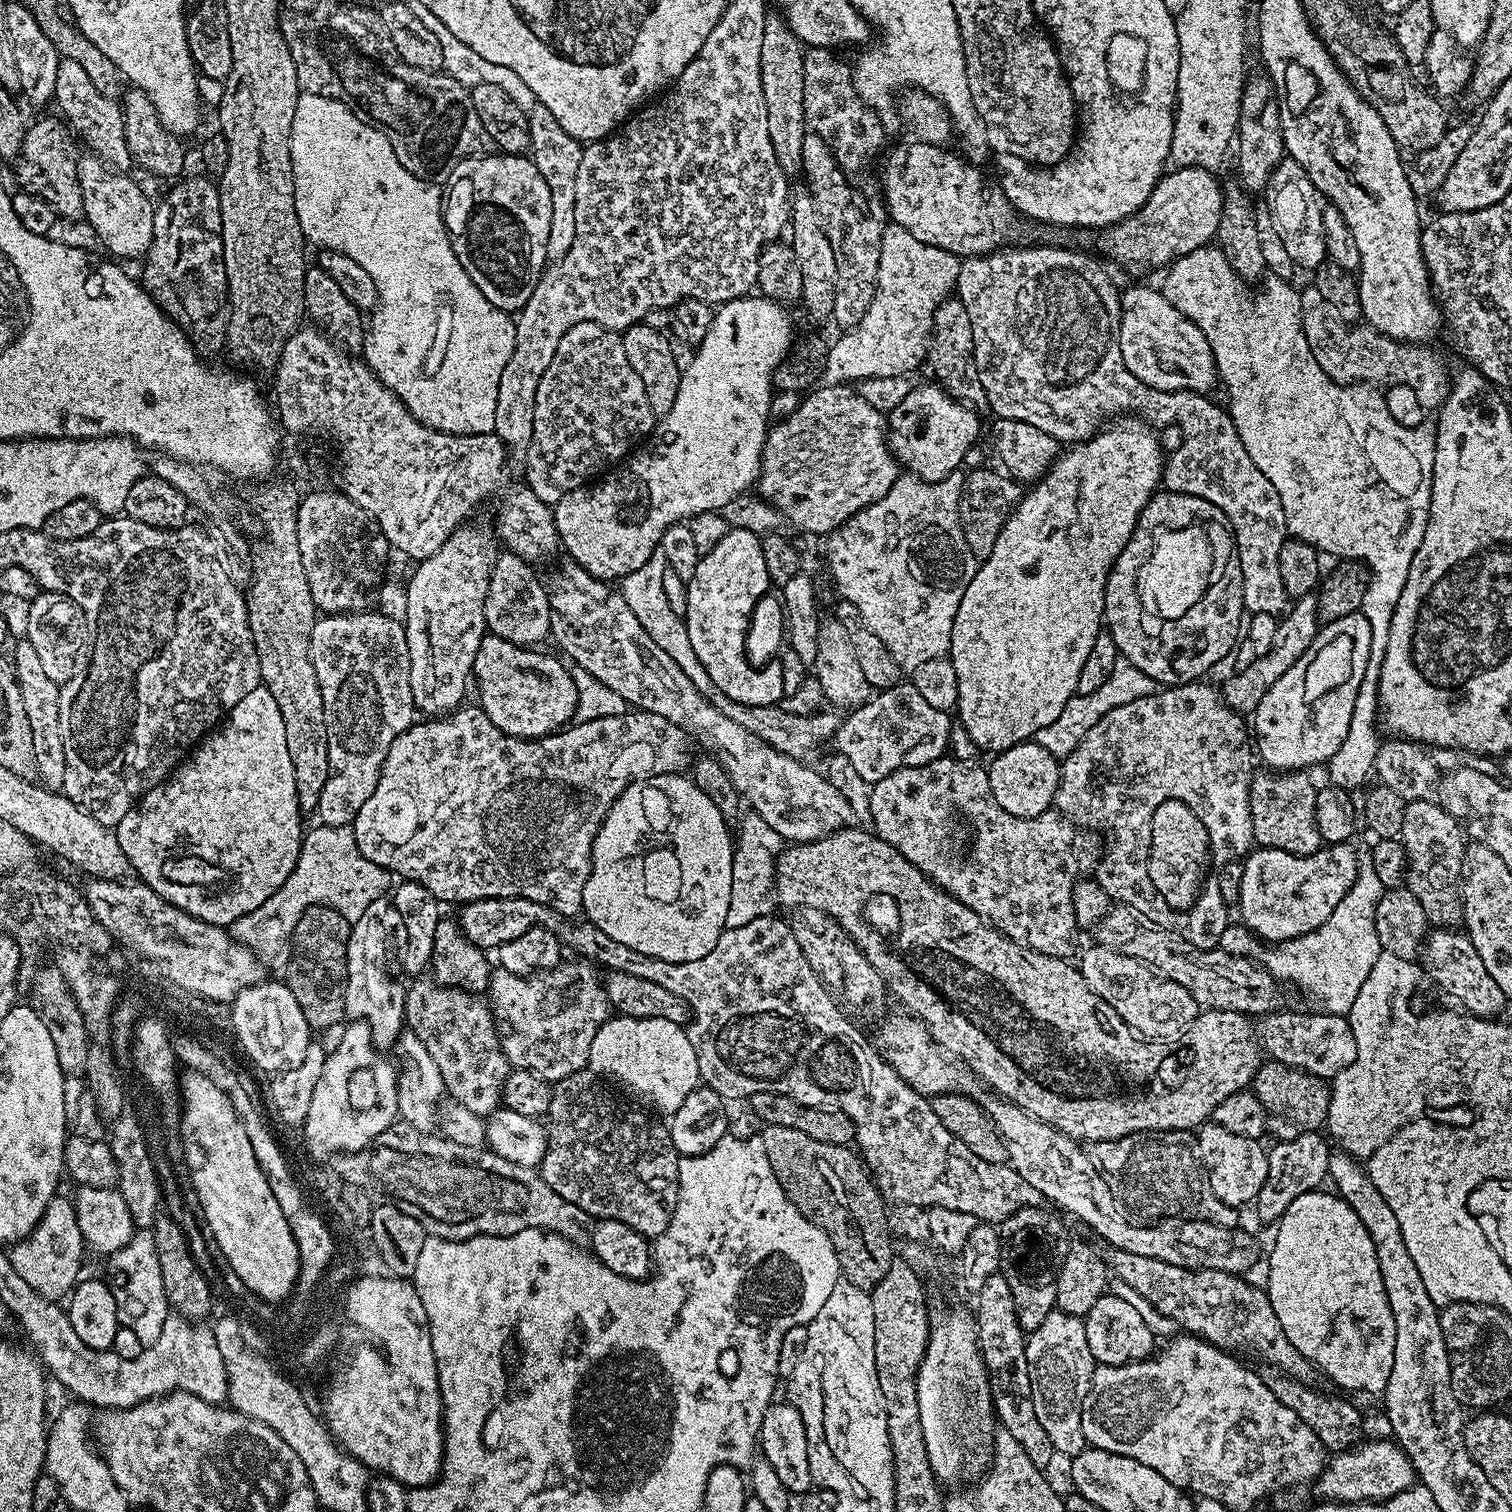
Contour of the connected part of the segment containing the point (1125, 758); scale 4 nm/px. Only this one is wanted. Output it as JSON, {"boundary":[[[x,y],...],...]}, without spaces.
{"boundary":[[[1208,682],[1168,686],[1163,690],[1151,692],[1148,696],[1134,698],[1132,704],[1118,706],[1114,710],[1110,710],[1110,714],[1106,714],[1101,720],[1094,722],[1094,726],[1090,726],[1090,730],[1086,730],[1086,738],[1082,738],[1082,742],[1078,742],[1076,749],[1070,755],[1063,757],[1060,765],[1060,785],[1056,791],[1056,799],[1054,801],[1055,807],[1067,819],[1071,820],[1073,825],[1079,826],[1081,829],[1083,829],[1082,827],[1090,828],[1096,826],[1108,835],[1109,844],[1104,848],[1104,857],[1101,858],[1100,865],[1096,868],[1094,879],[1112,902],[1140,904],[1140,908],[1144,908],[1144,904],[1148,904],[1148,876],[1144,876],[1144,852],[1148,852],[1148,845],[1151,843],[1151,819],[1154,816],[1154,810],[1157,810],[1164,800],[1181,800],[1194,815],[1197,815],[1208,828],[1208,831],[1211,833],[1211,843],[1218,846],[1218,850],[1225,861],[1239,861],[1253,851],[1254,830],[1252,829],[1252,819],[1250,818],[1250,794],[1248,791],[1252,785],[1252,777],[1254,775],[1254,767],[1252,768],[1254,744],[1250,739],[1250,728],[1249,725],[1248,728],[1244,725],[1245,717],[1241,713],[1234,711],[1229,704],[1224,703],[1224,697],[1217,689],[1215,692],[1210,685],[1204,683]]]}

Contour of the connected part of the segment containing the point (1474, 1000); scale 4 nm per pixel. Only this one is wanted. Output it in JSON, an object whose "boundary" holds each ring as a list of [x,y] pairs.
{"boundary":[[[1453,929],[1431,931],[1421,949],[1420,964],[1427,977],[1429,975],[1434,983],[1462,1004],[1461,1009],[1467,1015],[1480,1019],[1495,1019],[1508,1006],[1505,994],[1499,989],[1498,982],[1487,972],[1478,950],[1474,949],[1474,944],[1461,931]]]}

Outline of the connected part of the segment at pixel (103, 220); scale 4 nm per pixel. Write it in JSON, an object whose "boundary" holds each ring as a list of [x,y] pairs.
{"boundary":[[[84,154],[79,157],[76,165],[78,182],[82,190],[82,213],[83,219],[88,219],[90,227],[96,231],[96,236],[109,248],[111,255],[116,258],[120,256],[140,256],[147,253],[152,235],[154,234],[154,204],[148,201],[148,196],[131,180],[131,175],[117,172],[108,167],[107,164],[101,164],[95,156]]]}

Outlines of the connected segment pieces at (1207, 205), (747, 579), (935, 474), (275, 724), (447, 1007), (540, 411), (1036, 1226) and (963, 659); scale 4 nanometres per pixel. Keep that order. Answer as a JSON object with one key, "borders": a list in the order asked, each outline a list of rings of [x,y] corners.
{"borders":[[[[1181,168],[1165,171],[1150,198],[1136,209],[1134,214],[1124,218],[1122,222],[1111,224],[1099,233],[1096,244],[1100,247],[1101,257],[1109,256],[1120,264],[1164,264],[1171,265],[1172,261],[1190,254],[1194,250],[1203,248],[1213,243],[1216,231],[1222,218],[1224,205],[1224,190],[1221,181],[1216,181],[1215,171],[1207,168]]],[[[729,527],[725,531],[724,537],[711,550],[701,555],[698,566],[694,570],[694,578],[690,578],[686,583],[688,605],[683,619],[688,626],[690,646],[694,646],[694,654],[698,654],[698,662],[702,662],[702,666],[706,666],[706,674],[710,674],[710,678],[714,678],[714,686],[718,686],[718,690],[722,690],[722,694],[726,694],[726,698],[734,698],[734,702],[742,702],[751,708],[776,706],[784,696],[782,665],[780,665],[779,659],[773,658],[761,668],[754,668],[744,655],[744,640],[747,638],[752,611],[755,604],[770,588],[761,537],[751,533],[750,530]]],[[[935,382],[917,383],[910,390],[910,394],[899,397],[891,405],[886,416],[886,439],[896,463],[901,469],[907,470],[911,475],[917,476],[926,482],[938,482],[961,467],[964,455],[972,448],[972,443],[980,436],[980,420],[975,411],[967,404],[959,404],[945,388]]],[[[261,686],[250,690],[250,694],[242,698],[242,702],[232,707],[232,711],[227,713],[223,723],[211,734],[205,735],[191,749],[187,759],[176,765],[174,774],[169,775],[168,779],[158,786],[154,786],[145,796],[141,796],[126,814],[126,818],[122,818],[122,822],[116,825],[114,831],[122,846],[122,854],[126,854],[126,858],[132,863],[135,875],[140,875],[137,877],[146,886],[150,886],[150,890],[158,893],[168,904],[178,906],[178,910],[202,922],[230,926],[235,920],[242,918],[242,914],[250,914],[250,910],[258,910],[258,906],[262,906],[262,902],[266,902],[266,898],[270,898],[270,894],[274,894],[274,890],[278,890],[278,886],[282,886],[282,882],[290,878],[298,862],[300,841],[303,840],[306,831],[305,825],[300,825],[300,819],[302,813],[294,786],[294,766],[290,763],[290,750],[286,750],[286,725],[282,722],[282,710],[278,710],[278,702],[274,702],[274,694],[270,694],[268,688]]],[[[416,978],[411,983],[404,997],[407,1031],[422,1038],[422,1046],[426,1046],[442,1073],[445,1093],[466,1110],[485,1118],[491,1116],[501,1107],[510,1065],[489,1001],[483,995],[475,996],[475,991],[437,984],[431,978]]],[[[592,320],[576,323],[562,336],[558,347],[554,352],[554,356],[550,360],[549,366],[546,368],[542,379],[538,384],[537,393],[534,402],[534,429],[530,446],[527,448],[527,454],[524,457],[526,480],[525,485],[534,491],[542,502],[546,502],[549,506],[554,506],[570,492],[570,490],[583,487],[590,479],[596,475],[603,473],[606,469],[621,463],[644,439],[651,435],[655,428],[657,417],[654,416],[650,408],[650,402],[647,401],[646,388],[642,383],[642,378],[634,371],[634,366],[630,364],[630,360],[626,355],[623,335],[615,329],[602,327],[599,323]]],[[[1048,1206],[1023,1208],[999,1225],[1000,1233],[1000,1272],[1010,1282],[1010,1294],[1014,1294],[1014,1314],[1018,1318],[1018,1326],[1022,1326],[1025,1334],[1031,1334],[1046,1322],[1048,1315],[1056,1308],[1056,1283],[1064,1255],[1070,1243],[1070,1235],[1064,1224],[1055,1216],[1057,1213]]],[[[1116,422],[1112,429],[1101,430],[1092,436],[1089,440],[1082,440],[1079,443],[1065,447],[1060,455],[1056,457],[1056,461],[1048,468],[1045,476],[1041,476],[1039,480],[1031,485],[1032,488],[1023,493],[1020,498],[1020,504],[1006,518],[1006,522],[1002,526],[1002,530],[998,534],[998,538],[994,542],[994,550],[990,550],[988,556],[983,557],[982,563],[977,567],[974,578],[970,578],[970,582],[966,586],[966,594],[962,594],[962,602],[958,602],[958,614],[954,614],[954,630],[952,631],[952,647],[950,649],[950,659],[954,666],[954,674],[958,674],[958,702],[955,711],[960,712],[960,724],[964,727],[964,732],[977,744],[980,748],[985,748],[988,754],[999,754],[1005,752],[1006,749],[1014,747],[1016,744],[1022,744],[1031,741],[1037,734],[1038,730],[1042,730],[1046,726],[1050,726],[1050,722],[1054,722],[1054,718],[1058,718],[1058,714],[1062,714],[1062,706],[1066,706],[1066,702],[1070,702],[1070,698],[1076,695],[1076,687],[1078,686],[1078,674],[1082,674],[1082,666],[1086,663],[1086,657],[1090,655],[1090,649],[1094,647],[1094,638],[1098,638],[1098,634],[1102,630],[1102,617],[1104,615],[1104,591],[1106,590],[1106,582],[1110,570],[1114,566],[1114,562],[1118,558],[1118,554],[1126,546],[1126,542],[1130,542],[1130,534],[1134,534],[1134,526],[1136,519],[1142,514],[1144,507],[1150,502],[1150,498],[1156,495],[1162,484],[1164,475],[1164,466],[1166,463],[1166,453],[1160,446],[1159,435],[1149,425],[1143,422],[1132,422],[1136,424],[1120,424],[1124,422]]]]}

